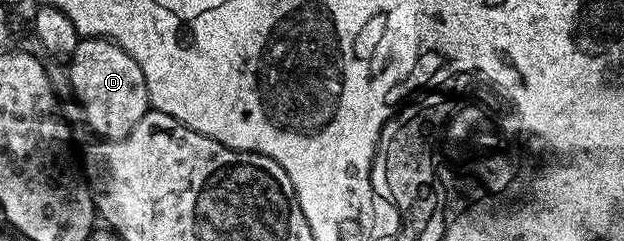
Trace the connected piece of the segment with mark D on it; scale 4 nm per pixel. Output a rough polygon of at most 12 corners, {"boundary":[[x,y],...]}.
{"boundary":[[85,37],[66,69],[85,124],[124,138],[150,107],[142,68]]}

